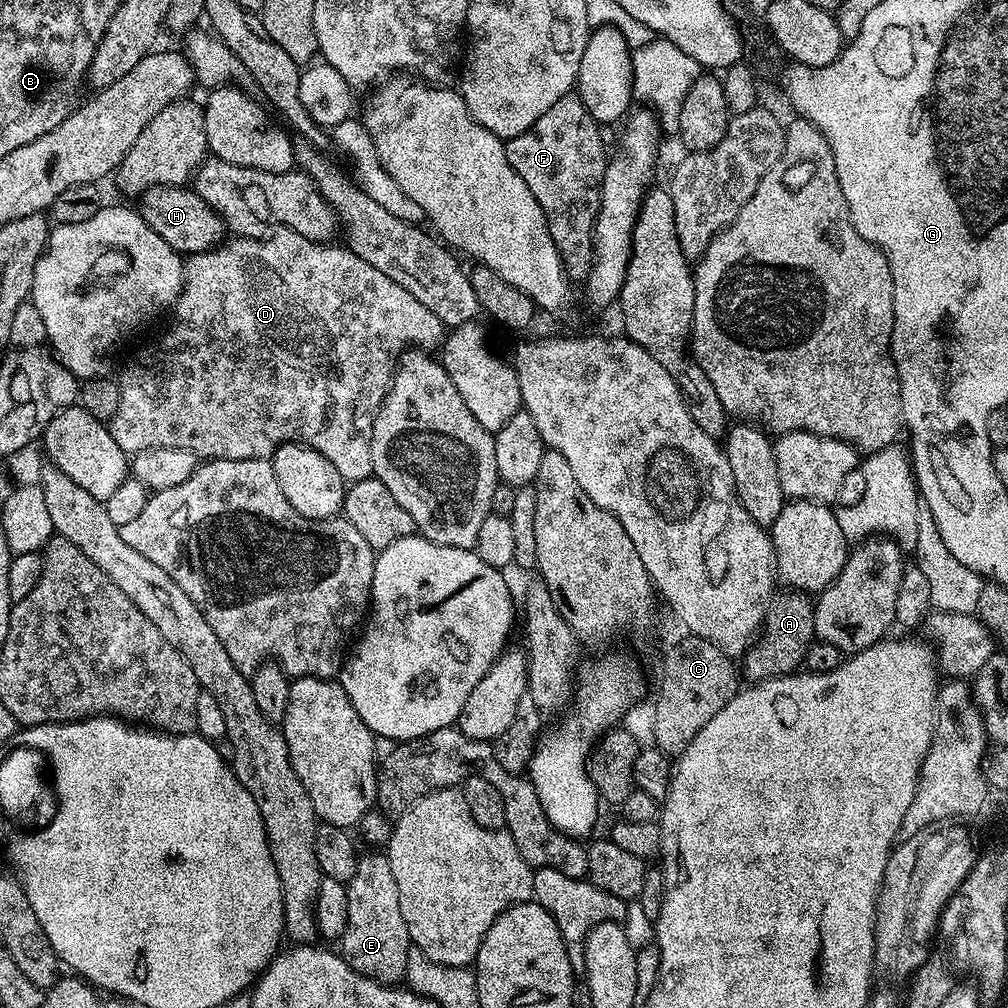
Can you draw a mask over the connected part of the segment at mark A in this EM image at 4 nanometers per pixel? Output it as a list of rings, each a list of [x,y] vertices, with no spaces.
[[[780,591],[769,599],[764,610],[764,623],[752,647],[742,657],[743,675],[745,672],[752,682],[793,675],[803,665],[808,647],[817,639],[813,597],[806,592]]]

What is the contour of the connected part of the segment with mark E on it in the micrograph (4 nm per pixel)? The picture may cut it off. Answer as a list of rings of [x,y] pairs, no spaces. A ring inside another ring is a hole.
[[[372,850],[369,856],[361,855],[356,861],[354,876],[347,882],[346,926],[338,941],[338,951],[344,961],[354,970],[372,977],[380,984],[399,985],[406,974],[406,958],[413,942],[408,937],[406,922],[402,918],[402,905],[398,902],[398,885],[394,882],[394,873],[390,871],[387,855],[380,850]]]

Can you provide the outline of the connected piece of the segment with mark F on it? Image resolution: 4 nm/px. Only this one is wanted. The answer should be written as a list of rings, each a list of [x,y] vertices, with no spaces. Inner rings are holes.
[[[579,95],[563,96],[526,130],[506,141],[510,166],[530,186],[530,194],[542,206],[548,219],[550,238],[560,252],[564,270],[572,282],[588,275],[594,259],[594,230],[600,209],[600,191],[608,169],[610,153],[604,149],[601,125],[586,110]]]

